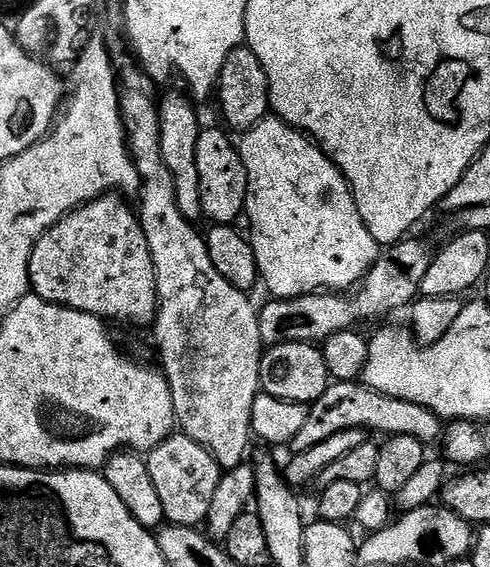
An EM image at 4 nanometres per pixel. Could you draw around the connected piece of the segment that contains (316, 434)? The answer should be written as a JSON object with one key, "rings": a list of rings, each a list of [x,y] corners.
{"rings":[[[335,381],[325,389],[325,393],[321,393],[321,397],[317,397],[315,403],[308,406],[305,425],[301,425],[301,430],[297,432],[297,437],[293,437],[289,447],[292,452],[313,449],[313,445],[333,437],[333,433],[341,433],[354,427],[360,427],[362,431],[368,433],[384,431],[382,434],[387,437],[393,435],[417,437],[417,441],[421,441],[424,445],[432,445],[431,443],[438,444],[442,440],[445,423],[429,408],[375,392],[362,381],[350,383]]]}

